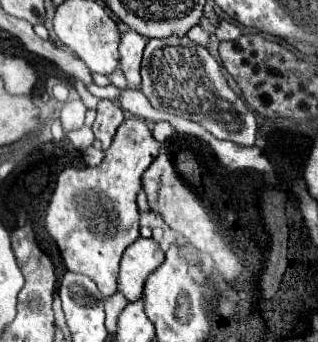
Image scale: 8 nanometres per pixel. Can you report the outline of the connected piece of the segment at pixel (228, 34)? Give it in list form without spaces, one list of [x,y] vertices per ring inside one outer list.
[[[219,20],[217,26],[215,26],[215,36],[217,36],[219,40],[235,40],[235,38],[241,36],[241,30],[239,30],[235,24],[231,24],[231,22]]]

